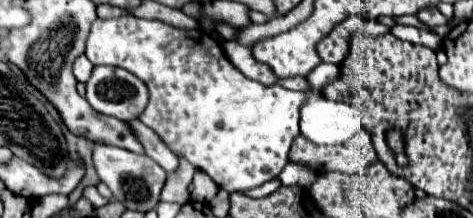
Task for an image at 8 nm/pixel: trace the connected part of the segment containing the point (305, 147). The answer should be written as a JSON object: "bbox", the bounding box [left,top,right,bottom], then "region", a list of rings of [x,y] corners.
{"bbox":[290,129,376,173],"region":[[[364,129],[348,143],[332,147],[312,145],[308,139],[298,135],[290,149],[290,161],[308,163],[316,173],[324,171],[322,165],[338,165],[340,173],[360,173],[376,161],[376,151]]]}

